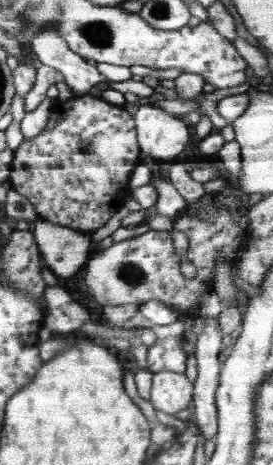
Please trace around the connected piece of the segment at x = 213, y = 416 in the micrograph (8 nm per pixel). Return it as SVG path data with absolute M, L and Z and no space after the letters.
M206 318L203 333L197 339L195 358L197 359L198 375L196 395L193 398L197 426L200 426L202 444L213 439L218 431L217 405L215 392L219 387L221 363L218 360L221 353L222 335L221 323L216 318Z

